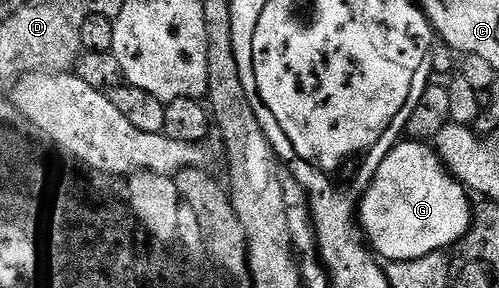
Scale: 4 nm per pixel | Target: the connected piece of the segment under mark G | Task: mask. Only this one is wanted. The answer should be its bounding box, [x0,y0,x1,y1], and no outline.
[359,139,474,261]

